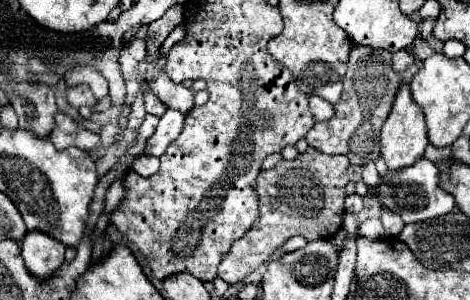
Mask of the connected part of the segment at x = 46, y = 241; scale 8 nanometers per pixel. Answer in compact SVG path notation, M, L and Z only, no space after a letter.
M28 232L20 244L22 258L34 278L50 280L64 264L64 246L40 232Z

